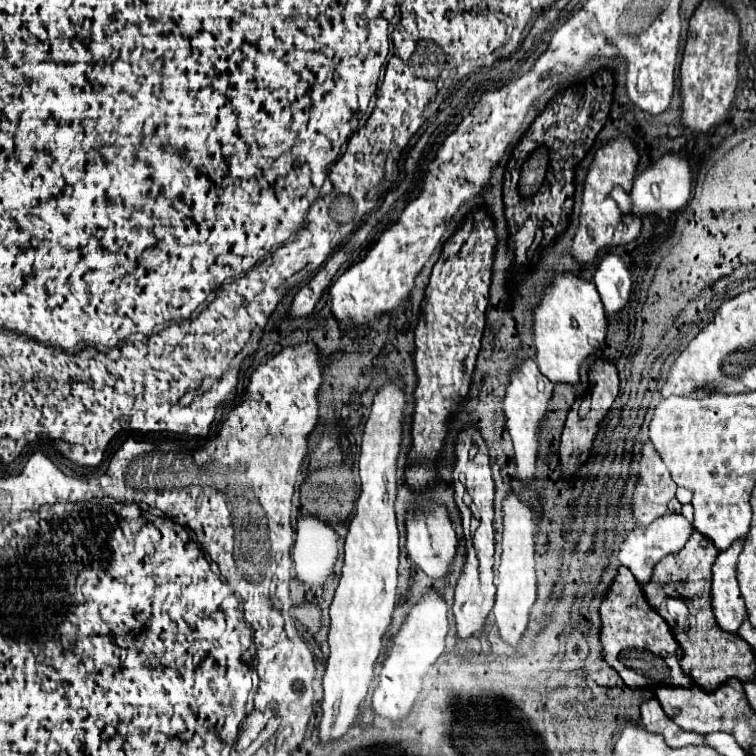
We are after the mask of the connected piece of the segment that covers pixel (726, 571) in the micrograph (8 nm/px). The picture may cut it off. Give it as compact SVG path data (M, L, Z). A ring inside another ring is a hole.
M738 540L738 544L732 544L726 552L720 552L712 566L712 612L716 624L730 634L734 634L746 618L746 606L738 590L738 580L734 572L734 564L738 562L738 552L742 550L742 544L744 540Z

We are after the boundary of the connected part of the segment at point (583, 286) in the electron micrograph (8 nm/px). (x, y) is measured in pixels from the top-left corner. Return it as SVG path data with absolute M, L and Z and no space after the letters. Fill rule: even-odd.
M562 272L562 274L556 274L552 284L546 286L544 294L542 294L542 300L540 304L536 306L534 310L534 322L532 322L532 330L534 330L534 346L536 346L536 362L538 362L538 368L542 370L542 374L552 380L554 384L558 382L564 382L564 384L578 384L578 370L580 370L580 364L588 358L588 356L594 356L602 346L604 346L604 340L606 340L606 312L604 312L604 306L602 306L602 300L598 296L598 290L592 282L588 280L582 280L578 278L576 274L572 272Z

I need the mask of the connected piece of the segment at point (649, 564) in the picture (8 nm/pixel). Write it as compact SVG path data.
M666 514L666 516L660 516L658 520L654 520L652 524L648 526L636 526L628 536L626 540L622 542L620 546L620 552L618 552L618 560L622 566L630 568L636 582L640 586L648 584L652 572L654 572L654 566L668 554L676 554L686 542L688 538L692 536L694 528L692 524L682 516L682 514Z

